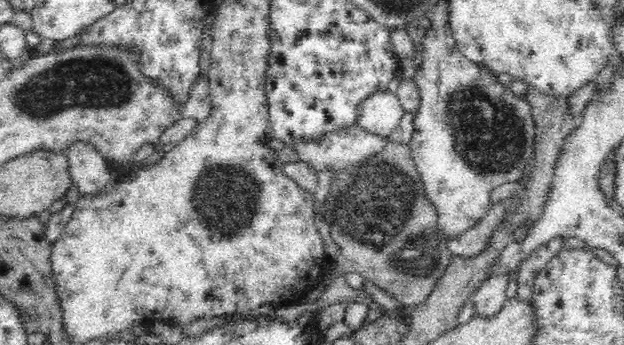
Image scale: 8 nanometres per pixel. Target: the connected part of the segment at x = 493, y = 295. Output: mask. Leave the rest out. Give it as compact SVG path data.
M509 275L490 277L483 281L473 293L473 301L476 305L476 313L481 315L495 315L501 311L507 299L509 289Z

